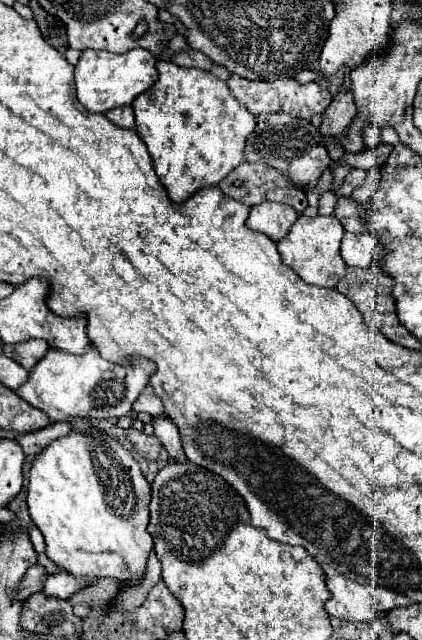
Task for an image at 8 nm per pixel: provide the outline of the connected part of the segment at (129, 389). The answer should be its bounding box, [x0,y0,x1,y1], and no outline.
[17,345,155,423]

